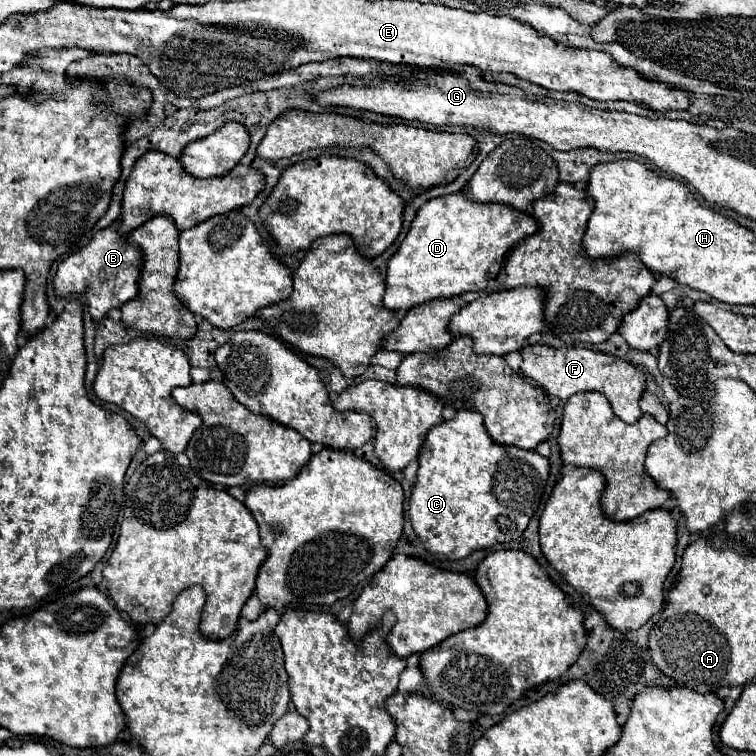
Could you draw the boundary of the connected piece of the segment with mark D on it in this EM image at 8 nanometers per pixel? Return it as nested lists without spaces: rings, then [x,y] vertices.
[[[463,191],[431,199],[417,211],[417,217],[405,241],[399,245],[397,253],[389,259],[387,277],[385,277],[387,291],[385,291],[383,305],[391,311],[399,311],[399,309],[407,311],[431,299],[457,297],[467,291],[485,291],[489,281],[499,275],[507,253],[521,239],[535,235],[537,231],[539,231],[539,223],[531,213],[525,211],[521,215],[521,211],[503,203],[479,203],[467,197]]]

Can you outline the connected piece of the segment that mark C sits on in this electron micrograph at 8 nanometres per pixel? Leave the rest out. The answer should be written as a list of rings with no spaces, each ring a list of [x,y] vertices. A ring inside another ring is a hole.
[[[463,409],[457,411],[453,419],[443,421],[441,425],[431,429],[421,447],[417,481],[413,485],[413,495],[409,499],[409,521],[417,537],[423,541],[425,549],[431,551],[437,559],[463,559],[471,551],[519,539],[531,519],[531,509],[525,507],[525,503],[533,503],[537,495],[535,491],[543,489],[543,485],[547,485],[547,479],[547,457],[539,455],[535,449],[527,451],[515,445],[495,443],[487,435],[481,413]]]

